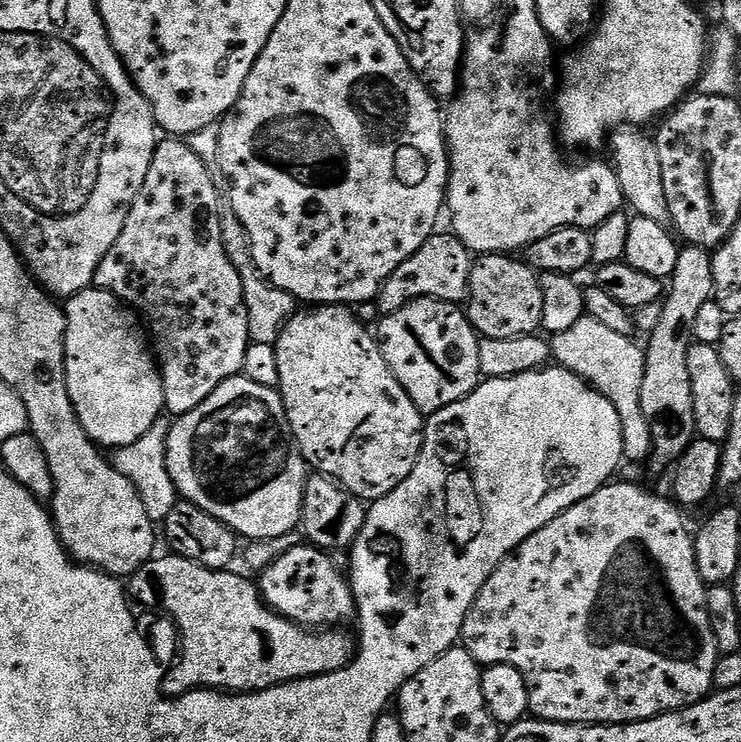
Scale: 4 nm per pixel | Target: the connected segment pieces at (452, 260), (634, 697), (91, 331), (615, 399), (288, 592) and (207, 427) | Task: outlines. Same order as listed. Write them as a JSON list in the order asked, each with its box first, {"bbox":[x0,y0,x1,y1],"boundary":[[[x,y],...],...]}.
[{"bbox":[378,234,474,317],"boundary":[[[455,234],[440,235],[431,236],[417,252],[406,258],[406,262],[402,262],[402,266],[398,266],[398,270],[394,270],[394,274],[390,274],[390,278],[386,278],[378,297],[378,312],[381,317],[394,314],[402,310],[402,306],[422,298],[445,300],[447,304],[457,306],[467,301],[474,263],[473,253],[469,252]]]},{"bbox":[460,484,721,724],"boundary":[[[605,484],[590,494],[590,498],[582,498],[582,502],[558,514],[554,522],[546,522],[542,530],[530,534],[526,542],[519,544],[516,551],[511,552],[496,567],[486,586],[482,586],[478,598],[474,598],[474,606],[470,606],[460,631],[462,647],[481,666],[514,666],[514,670],[526,678],[526,686],[530,690],[528,710],[535,719],[549,720],[555,724],[633,724],[655,716],[664,716],[668,712],[677,712],[679,708],[689,708],[713,691],[714,666],[719,662],[721,654],[710,622],[708,588],[698,574],[696,542],[690,528],[688,532],[688,524],[684,521],[685,513],[665,496],[651,496],[640,484]]]},{"bbox":[64,286,165,450],"boundary":[[[93,286],[79,292],[77,296],[67,297],[64,317],[66,386],[70,390],[70,402],[86,434],[95,444],[108,450],[138,442],[138,438],[142,438],[146,430],[150,430],[150,426],[154,426],[154,422],[161,419],[165,407],[164,380],[160,377],[158,361],[150,351],[149,337],[146,332],[144,336],[140,329],[141,321],[137,313],[114,294]]]},{"bbox":[551,315,652,461],"boundary":[[[585,315],[570,330],[555,333],[551,337],[552,360],[559,367],[580,376],[595,392],[602,395],[618,410],[622,422],[622,446],[627,459],[647,461],[652,451],[652,429],[648,427],[640,405],[642,374],[644,373],[644,348],[636,345],[630,336],[617,334],[602,326],[593,316]]]},{"bbox":[258,542,356,630],"boundary":[[[307,542],[281,554],[273,564],[259,573],[258,587],[264,603],[280,616],[303,624],[309,630],[328,630],[333,626],[344,626],[348,619],[356,616],[356,599],[347,575],[340,573],[333,557],[322,548]]]},{"bbox":[166,374,310,541],"boundary":[[[243,374],[231,376],[206,402],[173,423],[166,442],[166,462],[179,495],[218,518],[237,537],[245,536],[245,541],[282,538],[300,528],[304,483],[308,481],[310,469],[292,436],[277,389],[258,386],[258,382],[250,382]]]}]

